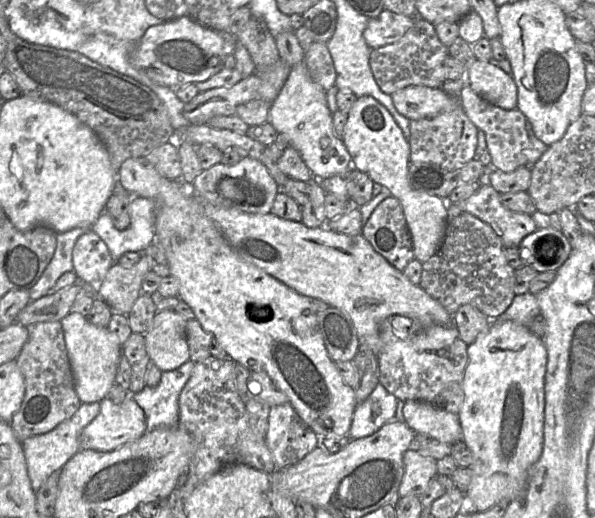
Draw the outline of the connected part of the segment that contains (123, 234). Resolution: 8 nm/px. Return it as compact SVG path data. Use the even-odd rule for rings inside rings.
M133 196L129 205L130 225L126 230L115 228L112 218L103 211L92 225L95 232L107 245L113 263L126 252L142 253L155 239L157 203L150 198Z

